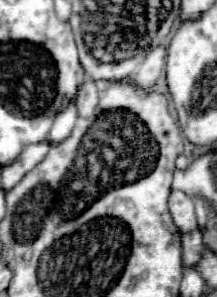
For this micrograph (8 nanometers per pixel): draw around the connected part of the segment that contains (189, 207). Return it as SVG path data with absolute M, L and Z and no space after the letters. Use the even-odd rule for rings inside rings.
M172 191L168 197L168 209L170 215L180 229L180 233L190 233L196 229L196 215L194 215L194 201L182 193L182 191Z

